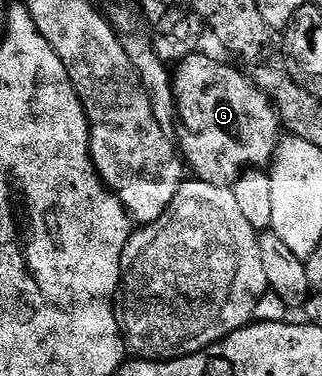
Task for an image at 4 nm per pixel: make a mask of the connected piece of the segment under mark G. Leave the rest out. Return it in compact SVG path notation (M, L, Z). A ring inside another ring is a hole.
M195 53L173 68L174 112L177 115L176 146L190 167L193 178L208 185L230 187L247 169L262 169L273 160L280 138L280 122L269 97L254 84L249 74L241 75L226 63L217 63L203 53Z

